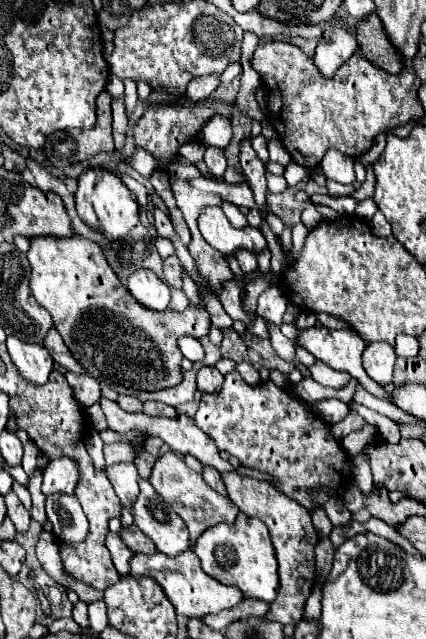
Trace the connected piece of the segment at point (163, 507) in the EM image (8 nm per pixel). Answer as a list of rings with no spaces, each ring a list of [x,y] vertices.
[[[140,480],[140,494],[132,506],[134,524],[156,544],[156,550],[166,556],[178,556],[190,548],[190,534],[184,520],[154,492],[154,488]]]

